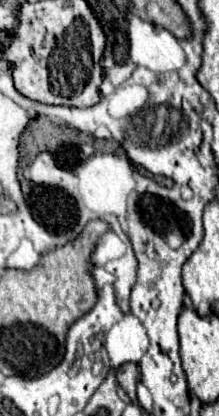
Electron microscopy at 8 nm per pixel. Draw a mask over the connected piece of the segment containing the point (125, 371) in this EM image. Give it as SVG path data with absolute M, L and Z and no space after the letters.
M126 363L116 369L116 381L126 393L136 393L136 383L138 383L138 365L136 363Z

